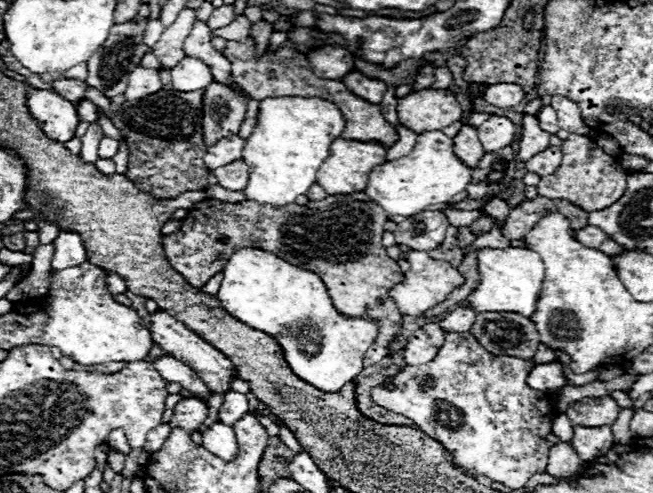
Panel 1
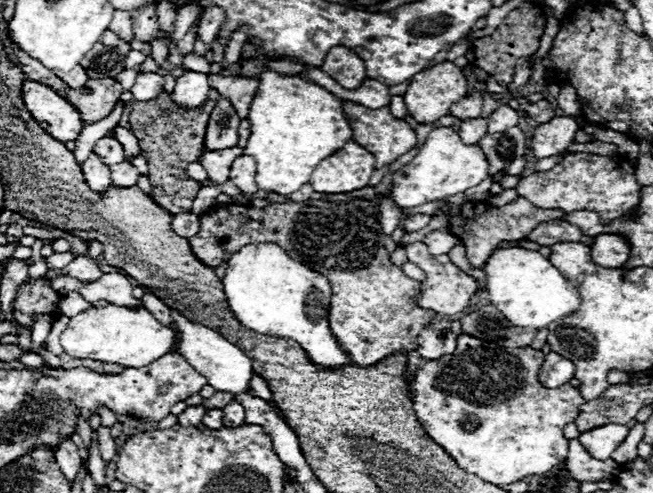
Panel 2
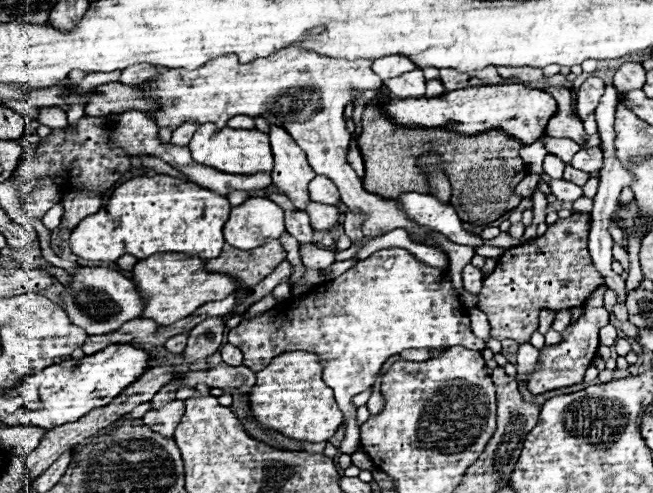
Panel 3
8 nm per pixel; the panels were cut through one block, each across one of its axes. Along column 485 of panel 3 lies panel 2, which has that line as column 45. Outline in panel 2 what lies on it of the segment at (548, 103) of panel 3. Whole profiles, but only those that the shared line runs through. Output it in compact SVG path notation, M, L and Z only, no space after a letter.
M26 80L22 88L24 88L22 96L28 112L52 138L64 144L68 140L78 138L84 122L80 118L80 112L68 100L58 96L50 86L32 80Z

